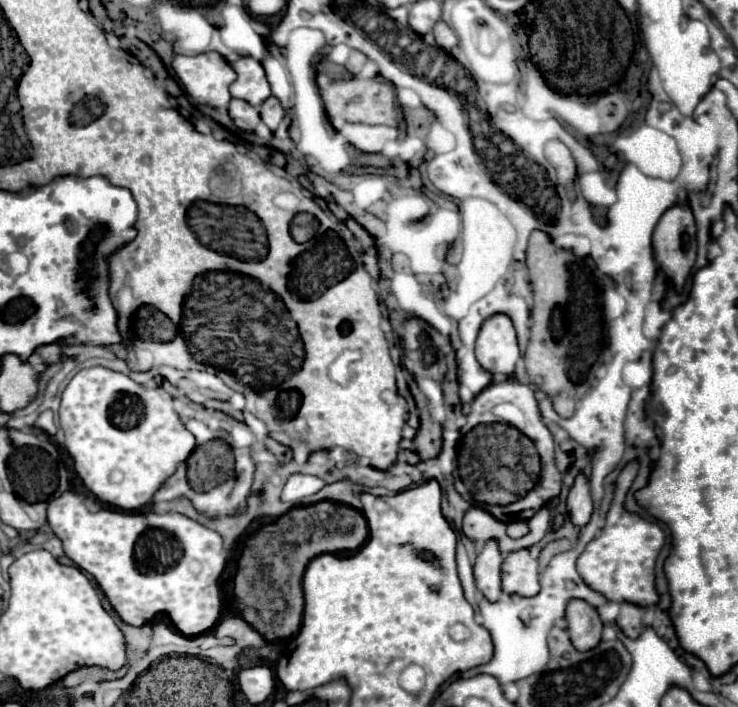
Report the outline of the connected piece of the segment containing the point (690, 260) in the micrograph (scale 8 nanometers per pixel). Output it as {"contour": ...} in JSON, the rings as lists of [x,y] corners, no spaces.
{"contour":[[[673,205],[665,215],[659,219],[655,233],[653,233],[653,247],[655,247],[655,259],[659,261],[659,267],[665,271],[665,275],[675,283],[677,289],[683,287],[693,263],[695,263],[695,219],[689,205]]]}

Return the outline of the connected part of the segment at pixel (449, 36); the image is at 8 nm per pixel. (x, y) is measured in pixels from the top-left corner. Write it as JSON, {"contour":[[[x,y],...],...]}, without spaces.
{"contour":[[[439,21],[439,23],[435,25],[433,35],[435,35],[437,45],[443,47],[445,51],[451,51],[451,49],[457,45],[457,37],[455,37],[455,33],[453,33],[453,31],[449,29],[449,25],[443,23],[443,21]]]}

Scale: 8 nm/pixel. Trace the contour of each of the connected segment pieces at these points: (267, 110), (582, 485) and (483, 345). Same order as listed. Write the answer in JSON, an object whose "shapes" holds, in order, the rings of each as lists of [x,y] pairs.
{"shapes":[[[[275,97],[265,99],[265,103],[259,107],[259,113],[261,113],[261,119],[265,121],[265,125],[267,125],[269,129],[273,129],[273,131],[277,129],[277,125],[281,123],[281,119],[283,119],[283,115],[285,115],[281,103],[279,103]]],[[[579,473],[575,477],[575,483],[569,491],[567,497],[567,509],[569,509],[569,517],[577,527],[583,527],[589,523],[591,513],[593,513],[593,501],[591,501],[591,493],[587,477],[583,473]]],[[[503,313],[491,315],[479,329],[475,355],[483,369],[489,373],[513,373],[521,357],[511,319]]]]}

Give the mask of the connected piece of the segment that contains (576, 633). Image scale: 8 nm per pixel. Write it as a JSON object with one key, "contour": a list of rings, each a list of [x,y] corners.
{"contour":[[[571,599],[565,609],[567,631],[571,643],[577,651],[589,651],[601,641],[603,621],[597,615],[597,609],[581,599]]]}

